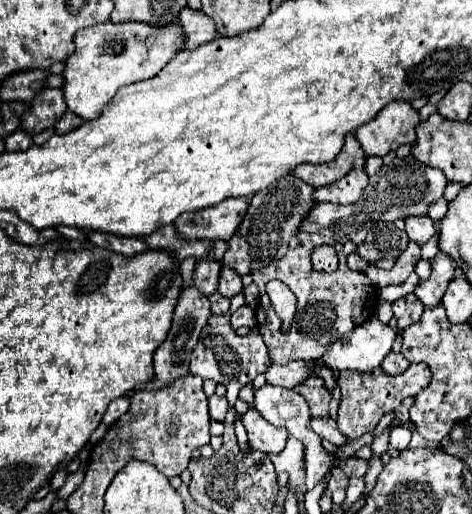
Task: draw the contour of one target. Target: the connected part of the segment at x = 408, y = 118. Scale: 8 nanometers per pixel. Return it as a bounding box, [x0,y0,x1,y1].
[355,101,421,155]

